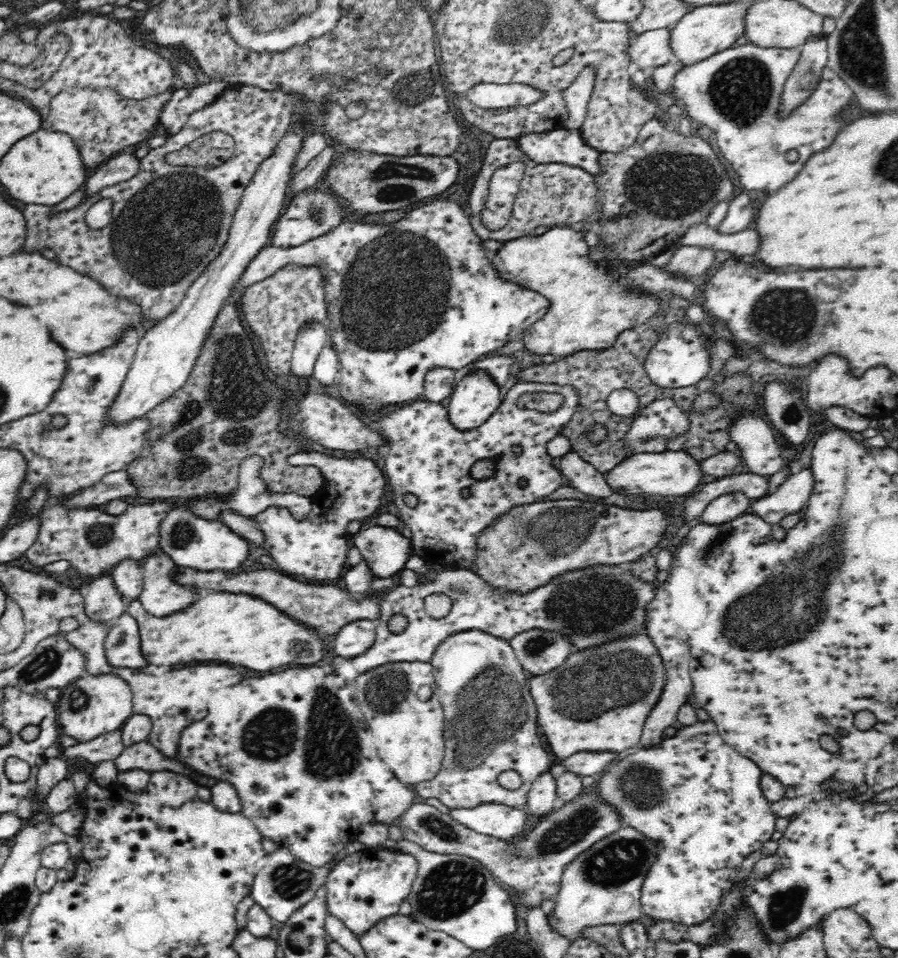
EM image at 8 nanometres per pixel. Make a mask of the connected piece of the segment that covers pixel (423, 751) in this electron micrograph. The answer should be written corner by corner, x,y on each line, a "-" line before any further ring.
396,661
372,667
355,678
356,698
366,715
368,725
388,748
392,748
392,758
386,758
386,764
396,777
407,785
414,786
419,782
431,781
443,767
447,742
444,738
445,716
435,690
436,677
431,661

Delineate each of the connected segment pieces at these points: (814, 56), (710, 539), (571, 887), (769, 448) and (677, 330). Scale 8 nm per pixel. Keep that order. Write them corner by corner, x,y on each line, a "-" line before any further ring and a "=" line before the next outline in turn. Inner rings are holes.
824,33
815,40
807,42
802,50
800,62
792,70
792,75
785,83
783,96
783,114
788,114
816,89
821,81
821,70
828,62
828,47
=
752,512
744,513
736,520
720,526
708,526
696,521
682,544
674,550
669,576
662,584
658,584
656,598
648,606
647,634
652,637
662,655
662,661
668,669
668,680
664,686
663,698
644,724
640,741
643,748
656,748
664,742
666,738
664,730
674,726
676,713
680,706
686,704
694,688
690,666
692,653
684,630
694,631
694,628
697,628
700,616
696,618
696,614
708,614
713,583
732,567
734,557
750,546
758,546
770,540
772,526
771,522
766,522
760,515
=
626,825
591,849
580,854
564,870
562,888
555,899
551,926
572,942
588,926
623,925
638,921
643,913
641,903
644,880
660,854
660,841
=
742,414
731,429
733,442
741,450
750,474
772,478
785,468
785,461
772,426
753,414
=
693,323
675,324
664,329
660,342
648,354
648,376
663,387
687,387
702,380
710,370
711,362
702,346
701,338
704,335

